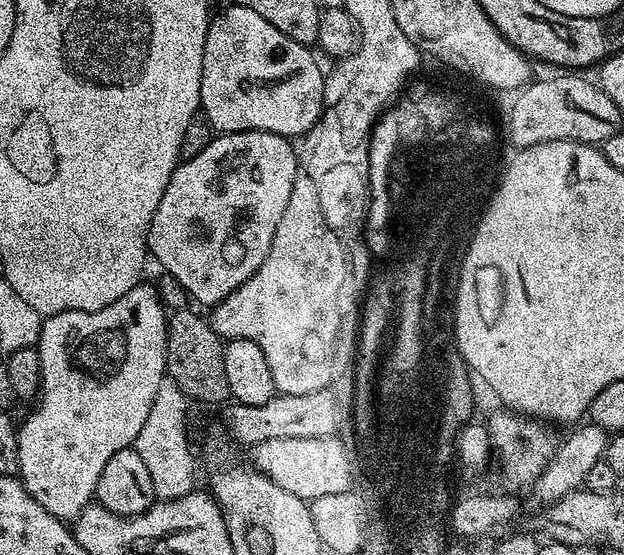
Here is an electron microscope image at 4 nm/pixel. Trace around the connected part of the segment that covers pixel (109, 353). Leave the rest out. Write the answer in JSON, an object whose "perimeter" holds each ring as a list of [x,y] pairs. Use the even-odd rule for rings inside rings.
{"perimeter":[[[138,284],[131,288],[131,292],[123,292],[115,304],[107,304],[107,308],[98,310],[68,310],[58,314],[48,315],[42,321],[41,335],[38,336],[35,349],[39,356],[39,368],[41,369],[41,388],[39,397],[36,399],[33,411],[26,416],[17,426],[17,474],[21,483],[27,488],[27,492],[51,516],[62,520],[73,520],[84,512],[86,506],[94,501],[97,493],[97,481],[100,473],[103,472],[107,460],[115,456],[115,452],[128,450],[139,436],[139,428],[143,428],[143,423],[147,420],[147,412],[151,412],[151,404],[155,404],[155,392],[159,392],[159,384],[167,376],[165,361],[167,360],[167,311],[161,303],[161,297],[157,294],[156,285]]]}

